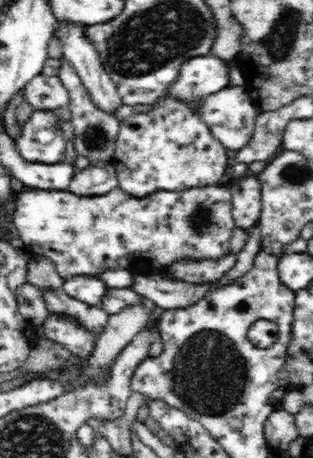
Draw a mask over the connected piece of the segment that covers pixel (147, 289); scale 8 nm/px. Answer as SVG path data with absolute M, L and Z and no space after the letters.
M156 273L133 275L131 290L164 310L186 308L206 296L208 284L191 284Z

